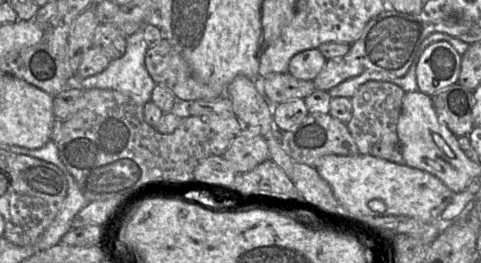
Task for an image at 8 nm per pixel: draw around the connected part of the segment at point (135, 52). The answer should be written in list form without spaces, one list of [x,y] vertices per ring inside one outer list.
[[[143,28],[126,38],[126,51],[116,60],[111,60],[101,73],[79,81],[83,90],[115,90],[129,96],[139,105],[150,101],[156,85],[145,67],[145,54],[148,50]]]

